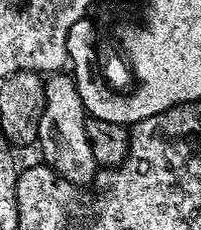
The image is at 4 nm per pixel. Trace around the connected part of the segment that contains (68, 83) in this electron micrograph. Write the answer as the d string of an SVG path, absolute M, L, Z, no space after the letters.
M52 73L44 79L44 108L36 126L36 143L44 154L43 162L66 181L85 185L95 180L98 164L94 149L90 149L90 137L86 133L86 112L82 97L71 74Z

